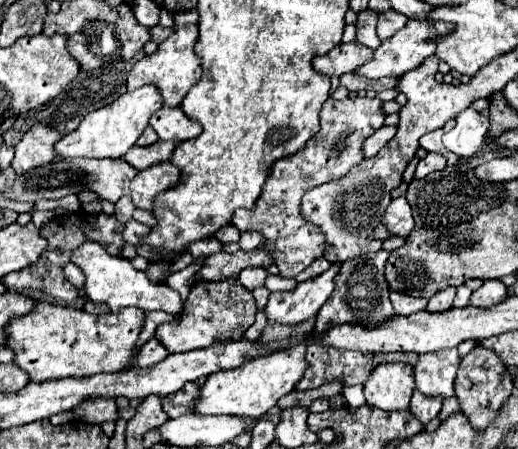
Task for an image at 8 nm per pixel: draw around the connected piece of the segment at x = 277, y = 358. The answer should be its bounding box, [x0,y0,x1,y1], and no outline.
[194,320,314,418]

